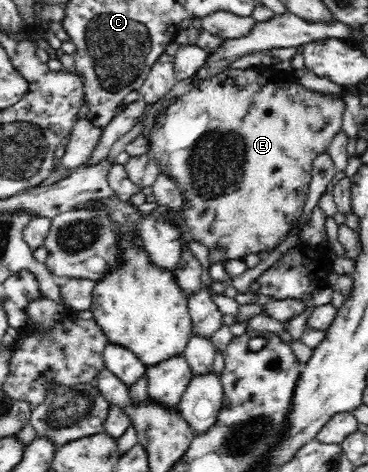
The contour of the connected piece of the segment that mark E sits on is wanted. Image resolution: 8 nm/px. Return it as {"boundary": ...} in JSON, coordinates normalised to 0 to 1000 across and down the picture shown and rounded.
{"boundary":[[[742,133],[679,146],[603,148],[543,174],[538,186],[486,203],[478,216],[446,231],[435,261],[399,271],[405,318],[413,318],[416,333],[427,339],[432,367],[457,373],[457,379],[484,394],[500,426],[500,475],[511,487],[511,502],[560,523],[568,557],[609,559],[614,551],[660,549],[679,536],[739,532],[777,506],[793,481],[821,460],[821,443],[837,422],[853,337],[872,324],[889,322],[905,290],[929,275],[938,235],[940,220],[927,203],[848,195],[766,148],[755,148]]]}

